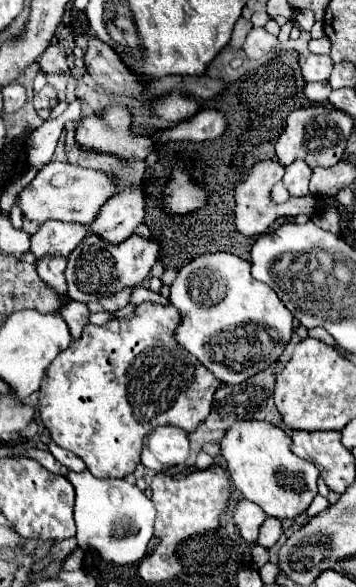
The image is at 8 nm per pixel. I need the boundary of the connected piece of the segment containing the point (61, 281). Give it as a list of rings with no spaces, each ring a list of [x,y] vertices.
[[[43,256],[37,262],[37,274],[41,276],[41,280],[45,280],[51,288],[57,288],[57,292],[61,294],[67,292],[67,284],[63,276],[65,268],[67,268],[65,256]]]

